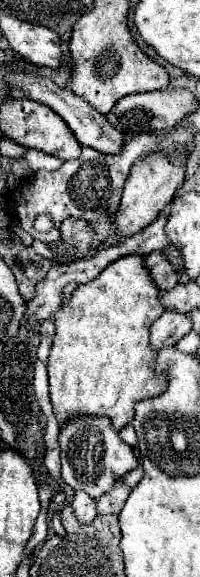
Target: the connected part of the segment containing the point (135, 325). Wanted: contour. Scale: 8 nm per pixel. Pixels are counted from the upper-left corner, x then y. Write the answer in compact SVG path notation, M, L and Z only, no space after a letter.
M122 257L106 267L94 281L76 287L70 301L54 315L56 335L46 361L46 371L50 379L50 403L60 427L66 421L72 421L72 417L108 417L114 429L120 431L132 421L134 405L138 401L164 391L164 377L154 375L156 353L148 347L148 329L162 315L158 293L156 285L148 281L144 257Z

